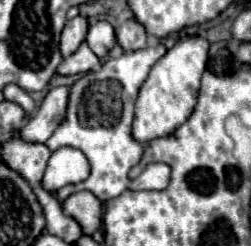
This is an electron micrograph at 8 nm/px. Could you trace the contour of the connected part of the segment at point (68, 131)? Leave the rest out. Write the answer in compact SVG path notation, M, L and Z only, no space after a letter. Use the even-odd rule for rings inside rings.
M162 44L148 46L142 50L134 52L124 52L120 58L110 58L104 62L98 70L92 70L78 78L70 86L70 96L68 96L68 108L66 108L66 118L64 122L54 130L54 134L46 140L46 146L50 150L56 150L60 146L72 146L84 152L84 156L90 162L90 176L84 182L78 184L68 184L60 190L56 190L56 198L64 200L66 196L80 192L80 190L90 190L96 194L98 200L110 200L120 196L128 188L128 170L136 166L144 154L144 144L132 138L132 120L134 120L134 100L138 96L138 90L142 82L148 78L150 68L154 62L164 56L166 48ZM112 82L120 82L122 86L122 112L114 116L114 90Z

